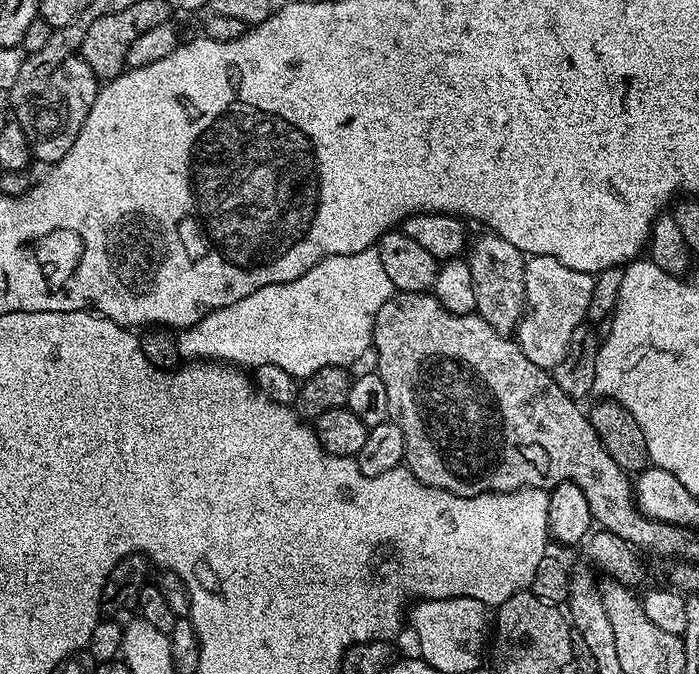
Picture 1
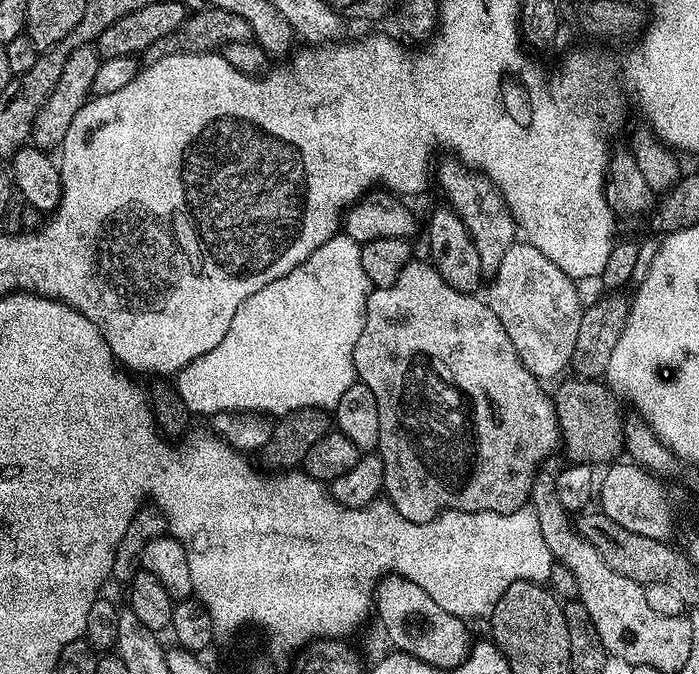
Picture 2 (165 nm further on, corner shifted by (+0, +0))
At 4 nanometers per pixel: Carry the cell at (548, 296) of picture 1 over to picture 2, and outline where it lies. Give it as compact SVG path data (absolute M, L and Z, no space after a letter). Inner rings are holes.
M517 242L510 246L510 250L506 250L491 280L486 303L494 310L494 314L498 314L498 322L506 326L506 334L510 334L510 342L514 342L514 350L518 350L526 370L530 370L530 374L534 374L537 380L548 382L551 376L558 375L564 367L567 369L578 342L582 311L580 296L576 293L577 285L572 277L558 270L558 266L554 266L554 262L542 250L527 242Z

